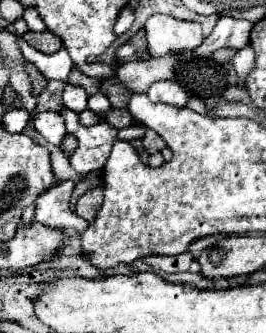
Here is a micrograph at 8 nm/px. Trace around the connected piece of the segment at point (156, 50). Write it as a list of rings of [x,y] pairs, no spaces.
[[[151,16],[145,24],[151,56],[191,52],[203,44],[201,24],[179,20],[173,16]]]

